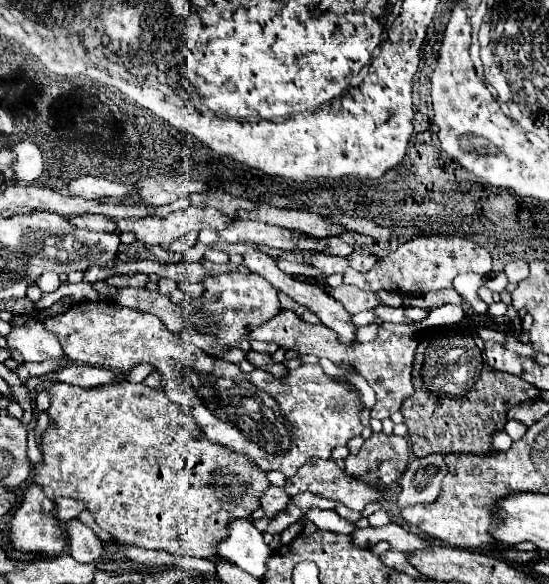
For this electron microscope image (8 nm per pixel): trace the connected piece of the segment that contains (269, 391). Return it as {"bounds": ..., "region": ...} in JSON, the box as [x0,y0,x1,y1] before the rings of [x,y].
{"bounds":[45,300,363,472],"region":[[[107,300],[81,302],[59,316],[45,318],[45,326],[47,330],[57,334],[65,356],[73,362],[117,368],[121,372],[131,370],[139,362],[153,364],[163,374],[161,386],[167,398],[177,404],[181,412],[191,414],[211,442],[255,458],[257,466],[265,472],[283,472],[285,462],[287,468],[299,470],[309,458],[315,456],[327,460],[333,448],[345,446],[349,438],[359,436],[363,430],[363,424],[359,420],[359,414],[363,410],[363,398],[359,388],[347,378],[327,376],[319,364],[301,364],[297,370],[289,370],[283,378],[277,378],[261,368],[255,368],[251,374],[245,374],[239,370],[237,364],[209,356],[193,344],[185,342],[179,334],[169,332],[157,316],[133,308],[123,308],[117,302]]]}

